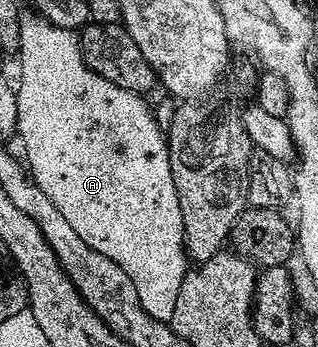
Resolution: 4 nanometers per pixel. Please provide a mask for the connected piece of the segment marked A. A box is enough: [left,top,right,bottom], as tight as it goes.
[16,17,188,321]

